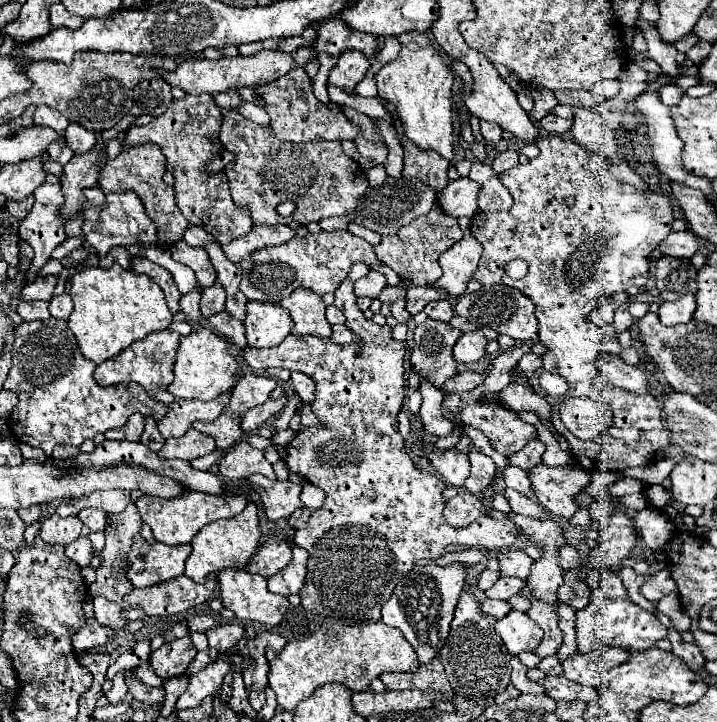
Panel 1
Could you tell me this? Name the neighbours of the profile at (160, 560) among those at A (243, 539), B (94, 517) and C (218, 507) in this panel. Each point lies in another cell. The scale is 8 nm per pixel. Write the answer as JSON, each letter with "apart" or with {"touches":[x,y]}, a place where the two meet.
{"A":{"touches":[187,557]},"B":"apart","C":{"touches":[169,544]}}

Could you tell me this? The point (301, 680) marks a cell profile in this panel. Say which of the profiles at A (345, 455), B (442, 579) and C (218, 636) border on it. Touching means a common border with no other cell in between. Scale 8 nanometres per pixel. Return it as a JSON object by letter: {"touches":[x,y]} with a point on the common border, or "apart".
{"A":{"touches":[367,621]},"B":{"touches":[405,639]},"C":"apart"}

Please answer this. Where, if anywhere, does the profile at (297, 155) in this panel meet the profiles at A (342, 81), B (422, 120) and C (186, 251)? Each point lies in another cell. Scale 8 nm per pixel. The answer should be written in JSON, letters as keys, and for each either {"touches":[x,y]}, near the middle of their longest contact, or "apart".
{"A":"apart","B":"apart","C":"apart"}

